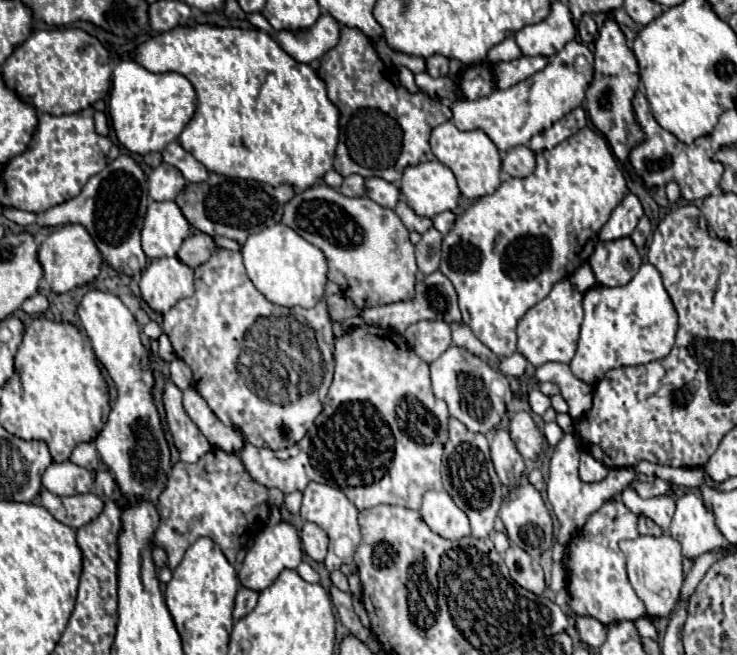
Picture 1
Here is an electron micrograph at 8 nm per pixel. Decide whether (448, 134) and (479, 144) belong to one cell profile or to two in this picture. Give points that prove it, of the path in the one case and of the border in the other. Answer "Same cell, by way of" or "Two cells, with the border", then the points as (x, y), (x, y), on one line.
Same cell, by way of (462, 137)

